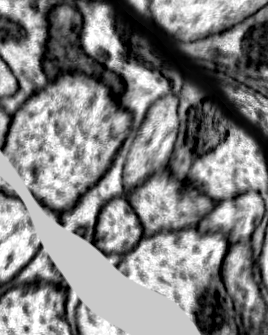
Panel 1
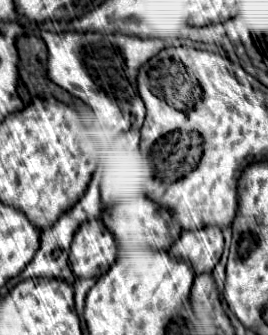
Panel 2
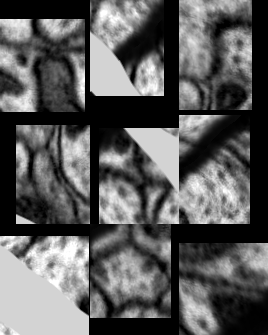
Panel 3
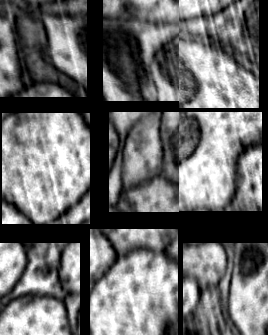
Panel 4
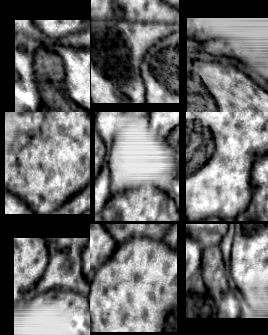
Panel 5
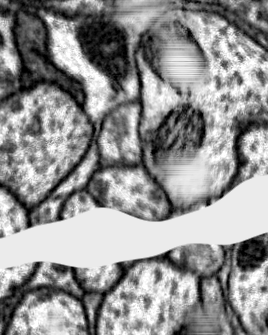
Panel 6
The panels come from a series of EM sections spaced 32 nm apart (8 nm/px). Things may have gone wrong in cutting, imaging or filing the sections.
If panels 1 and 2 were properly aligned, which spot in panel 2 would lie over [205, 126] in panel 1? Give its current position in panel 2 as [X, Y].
[172, 158]

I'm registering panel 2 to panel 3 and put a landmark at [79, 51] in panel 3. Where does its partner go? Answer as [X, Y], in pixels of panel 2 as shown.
[56, 33]

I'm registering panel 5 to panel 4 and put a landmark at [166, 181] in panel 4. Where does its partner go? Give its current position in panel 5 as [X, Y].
[152, 190]

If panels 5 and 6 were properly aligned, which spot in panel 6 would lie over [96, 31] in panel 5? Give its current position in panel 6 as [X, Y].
[92, 29]

